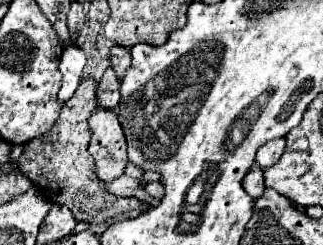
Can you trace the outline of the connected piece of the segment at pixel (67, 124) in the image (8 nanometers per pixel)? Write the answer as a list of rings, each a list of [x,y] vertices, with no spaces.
[[[84,78],[74,92],[74,96],[64,102],[62,112],[52,126],[52,130],[36,140],[30,140],[24,144],[22,156],[18,158],[20,172],[32,180],[32,184],[54,204],[68,206],[78,222],[86,224],[98,224],[114,218],[116,214],[130,214],[138,216],[140,212],[148,210],[150,206],[136,200],[136,198],[118,198],[110,196],[104,188],[104,182],[98,180],[94,174],[94,158],[88,152],[90,144],[90,126],[88,118],[92,116],[96,102],[96,82],[92,78]]]

